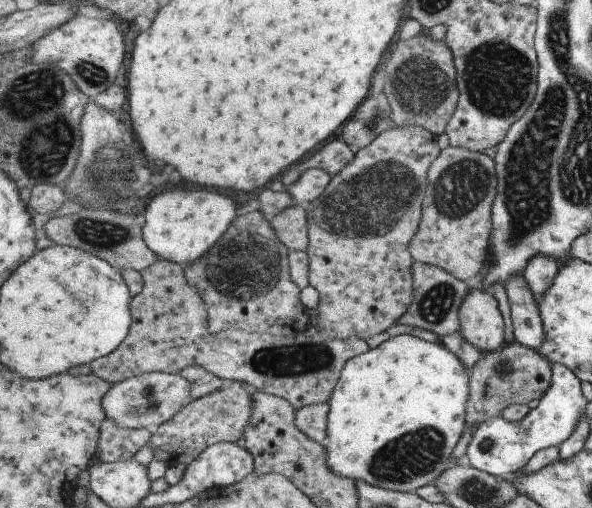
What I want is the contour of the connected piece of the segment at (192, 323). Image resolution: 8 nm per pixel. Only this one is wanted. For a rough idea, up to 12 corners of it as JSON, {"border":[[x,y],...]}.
{"border":[[160,258],[134,324],[90,363],[110,384],[201,366],[284,397],[329,402],[371,348],[321,331],[213,333],[184,265]]}

